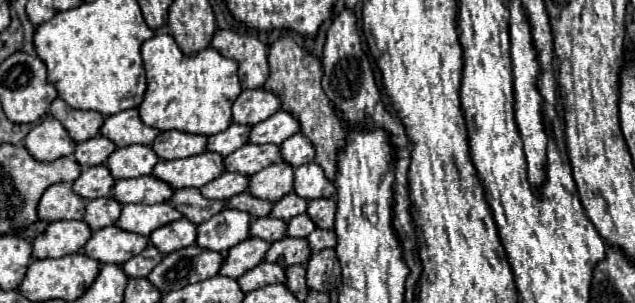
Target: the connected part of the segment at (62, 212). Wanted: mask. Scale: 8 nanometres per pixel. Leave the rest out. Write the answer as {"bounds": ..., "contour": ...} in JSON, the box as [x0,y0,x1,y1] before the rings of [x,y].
{"bounds":[38,183,86,221],"contour":[[[70,183],[50,185],[38,205],[38,217],[44,221],[82,219],[86,213],[86,199],[78,197]]]}

